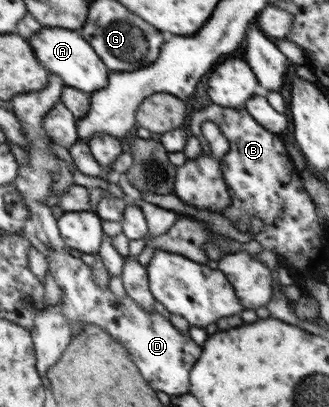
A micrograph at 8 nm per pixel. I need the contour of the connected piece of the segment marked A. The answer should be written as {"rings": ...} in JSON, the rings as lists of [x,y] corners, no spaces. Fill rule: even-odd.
{"rings":[[[42,26],[27,40],[31,40],[32,48],[35,49],[36,56],[39,57],[43,67],[58,75],[65,85],[83,90],[86,94],[92,94],[108,84],[111,69],[79,31]]]}

